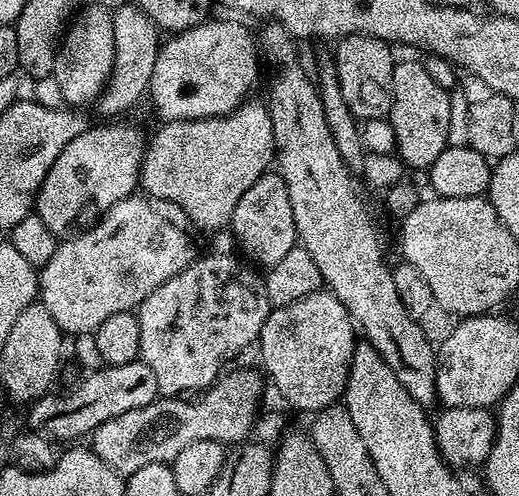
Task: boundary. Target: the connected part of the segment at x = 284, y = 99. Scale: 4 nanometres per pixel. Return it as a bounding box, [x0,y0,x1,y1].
[258,23,436,406]

